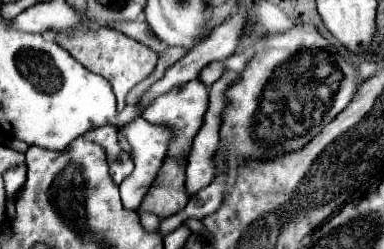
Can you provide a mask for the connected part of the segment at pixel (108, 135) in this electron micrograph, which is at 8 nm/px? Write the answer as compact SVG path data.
M101 126L101 128L95 128L95 130L89 130L85 134L87 140L93 140L95 144L101 144L109 156L109 162L117 160L119 158L119 142L117 142L117 128L115 126Z

